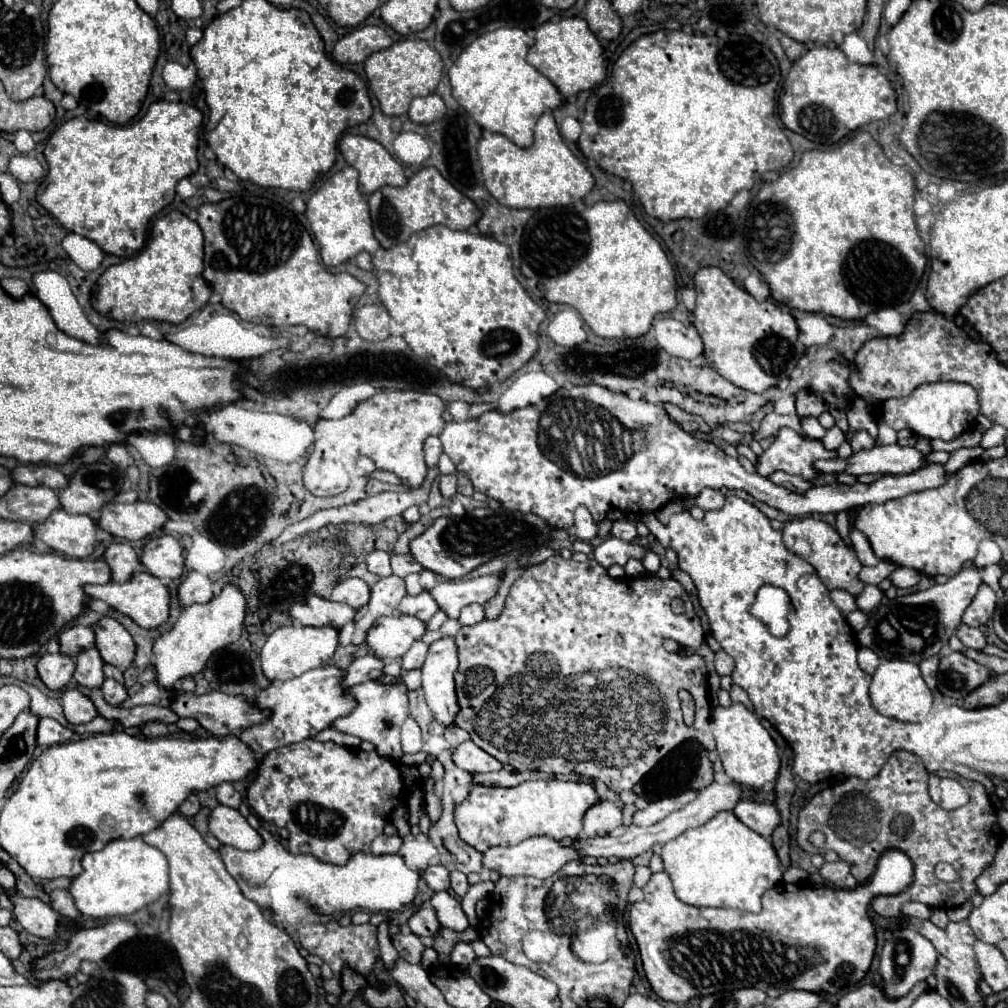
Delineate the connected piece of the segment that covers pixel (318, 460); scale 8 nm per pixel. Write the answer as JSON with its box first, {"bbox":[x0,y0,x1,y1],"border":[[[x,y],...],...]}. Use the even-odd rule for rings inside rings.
{"bbox":[303,390,445,496],"border":[[[385,390],[363,402],[339,420],[319,420],[315,424],[315,444],[309,462],[303,468],[303,482],[315,496],[341,494],[347,484],[347,468],[355,464],[359,456],[369,456],[379,470],[389,470],[401,478],[409,488],[419,488],[427,474],[423,460],[423,442],[429,436],[437,436],[443,426],[445,404],[439,396],[417,390]]]}

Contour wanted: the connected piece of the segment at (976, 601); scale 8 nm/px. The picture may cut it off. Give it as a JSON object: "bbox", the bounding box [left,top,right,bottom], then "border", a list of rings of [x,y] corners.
{"bbox":[963,586,997,626],"border":[[[981,586],[977,596],[969,604],[969,608],[965,610],[963,622],[969,626],[983,626],[993,616],[995,604],[997,604],[997,594],[991,588]]]}

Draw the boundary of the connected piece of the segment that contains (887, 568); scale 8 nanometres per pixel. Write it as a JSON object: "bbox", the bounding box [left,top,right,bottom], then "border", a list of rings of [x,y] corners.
{"bbox":[859,560,897,584],"border":[[[879,560],[877,566],[873,566],[873,568],[863,568],[861,574],[859,574],[859,580],[865,582],[865,584],[879,584],[881,580],[889,578],[893,570],[897,570],[897,564],[893,564],[893,562],[889,562],[889,560]]]}

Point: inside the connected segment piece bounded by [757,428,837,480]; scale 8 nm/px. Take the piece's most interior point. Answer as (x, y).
(790, 452)

